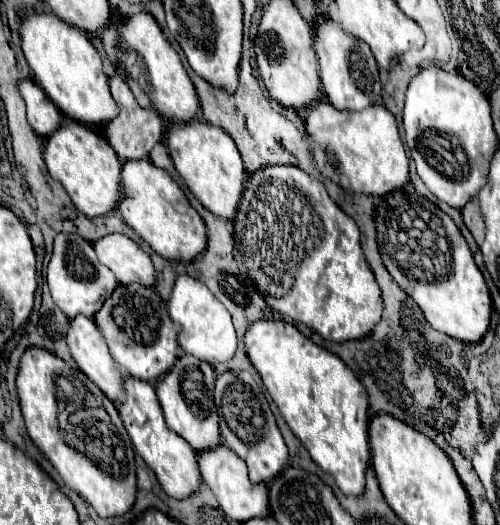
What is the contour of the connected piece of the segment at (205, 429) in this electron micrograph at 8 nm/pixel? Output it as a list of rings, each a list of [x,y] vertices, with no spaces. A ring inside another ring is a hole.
[[[192,355],[180,357],[174,367],[158,381],[156,395],[164,411],[166,425],[178,433],[194,451],[206,451],[220,445],[218,413],[214,407],[214,369]]]

